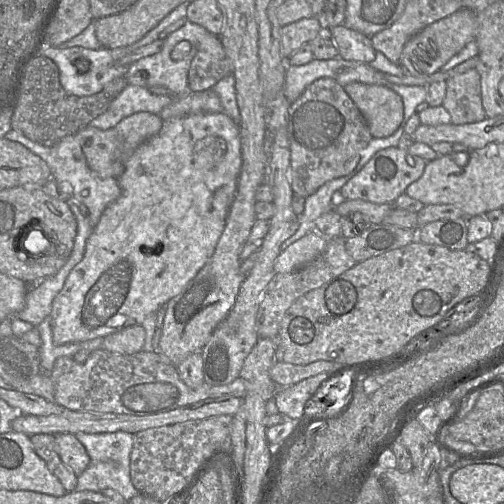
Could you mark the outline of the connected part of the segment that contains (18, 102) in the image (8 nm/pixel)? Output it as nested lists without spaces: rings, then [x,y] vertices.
[[[38,55],[26,64],[20,74],[17,96],[9,108],[13,110],[11,127],[38,144],[52,146],[63,137],[76,134],[103,114],[127,85],[126,77],[119,77],[96,94],[83,97],[73,95],[61,86],[57,65],[50,58]]]

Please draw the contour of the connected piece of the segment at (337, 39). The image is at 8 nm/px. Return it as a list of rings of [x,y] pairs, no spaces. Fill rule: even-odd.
[[[344,24],[330,28],[339,57],[348,61],[371,63],[376,55],[371,37]]]

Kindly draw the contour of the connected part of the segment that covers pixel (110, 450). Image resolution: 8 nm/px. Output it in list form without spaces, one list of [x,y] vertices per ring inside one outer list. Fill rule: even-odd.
[[[126,432],[104,434],[76,433],[75,437],[85,447],[90,458],[87,469],[78,476],[75,491],[93,491],[102,493],[113,489],[128,502],[140,494],[130,479],[130,455],[134,444],[134,435]]]

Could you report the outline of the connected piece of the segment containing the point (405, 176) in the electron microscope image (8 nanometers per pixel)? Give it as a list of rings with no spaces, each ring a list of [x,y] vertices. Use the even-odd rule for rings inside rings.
[[[389,147],[376,152],[364,167],[352,177],[340,192],[346,200],[364,200],[375,204],[394,203],[407,187],[418,180],[425,169],[427,161],[414,156],[414,165],[407,163],[409,153],[397,147]]]

